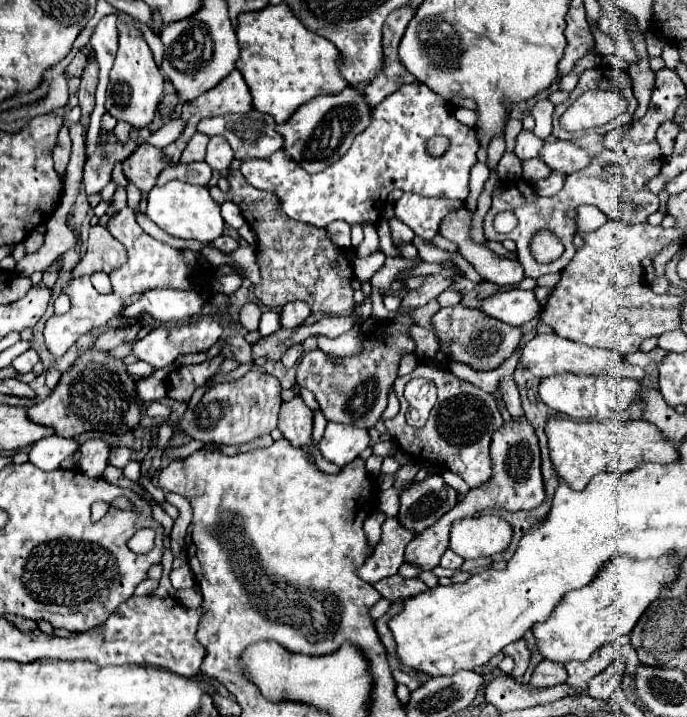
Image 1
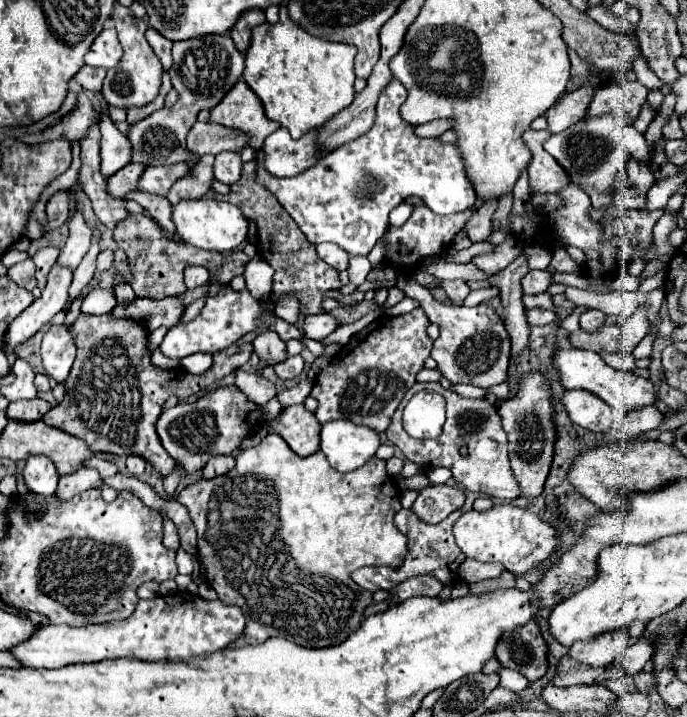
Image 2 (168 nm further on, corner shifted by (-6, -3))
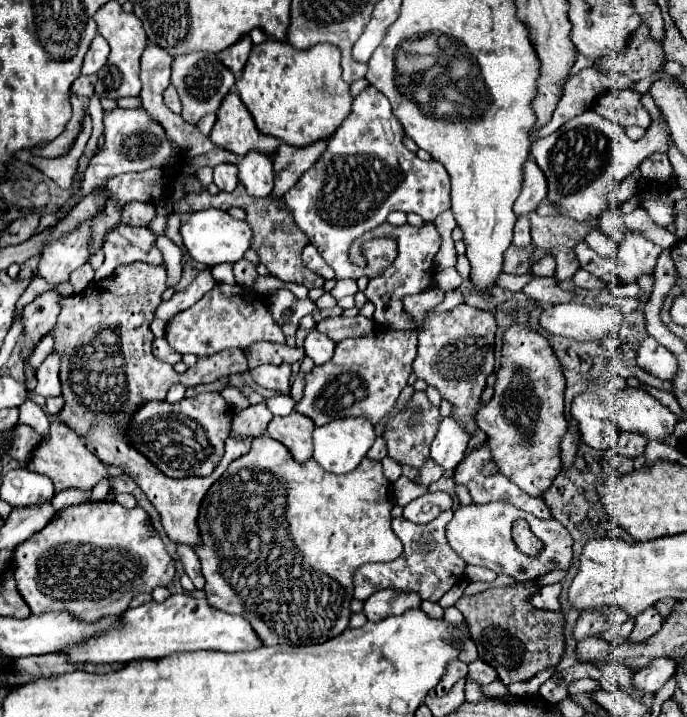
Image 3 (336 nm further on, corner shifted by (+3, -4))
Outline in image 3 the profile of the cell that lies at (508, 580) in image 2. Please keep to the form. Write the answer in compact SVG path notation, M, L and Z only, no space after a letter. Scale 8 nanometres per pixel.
M524 581L508 587L492 587L472 597L460 597L456 607L464 615L470 639L474 639L478 657L496 669L500 681L528 681L538 671L558 665L564 653L564 617L560 611L536 609L530 597L538 593L536 581Z

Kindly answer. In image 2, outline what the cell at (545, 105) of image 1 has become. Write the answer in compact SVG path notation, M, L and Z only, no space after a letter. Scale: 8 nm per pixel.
M581 86L573 92L569 92L567 96L563 96L555 106L551 106L545 116L549 122L549 130L553 134L567 130L569 126L573 126L575 122L579 122L593 98L593 86Z

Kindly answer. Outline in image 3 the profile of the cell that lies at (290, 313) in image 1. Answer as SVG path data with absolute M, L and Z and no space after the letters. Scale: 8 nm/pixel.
M328 317L322 323L316 325L316 329L324 335L328 335L334 343L340 343L346 337L366 337L372 333L374 321L366 317Z

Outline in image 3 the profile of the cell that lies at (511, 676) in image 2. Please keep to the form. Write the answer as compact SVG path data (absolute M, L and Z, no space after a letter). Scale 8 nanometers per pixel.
M548 667L544 671L540 671L536 677L528 679L528 681L522 681L522 683L510 683L508 689L510 689L510 695L516 695L516 697L530 697L530 695L536 695L540 685L552 677L552 673L556 671L556 667Z

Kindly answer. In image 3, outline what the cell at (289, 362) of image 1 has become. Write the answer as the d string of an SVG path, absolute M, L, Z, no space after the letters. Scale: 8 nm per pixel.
M258 365L250 373L260 387L272 389L280 395L290 395L290 379L292 379L290 365Z

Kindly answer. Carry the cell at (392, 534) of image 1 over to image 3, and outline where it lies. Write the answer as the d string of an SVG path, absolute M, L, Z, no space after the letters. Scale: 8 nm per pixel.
M452 509L444 511L428 525L416 525L408 519L392 519L392 529L404 545L396 561L380 563L380 567L360 567L354 573L354 597L366 601L372 593L382 589L396 589L400 593L418 593L422 601L440 601L446 591L464 579L466 563L460 559L446 541L446 523L452 519Z

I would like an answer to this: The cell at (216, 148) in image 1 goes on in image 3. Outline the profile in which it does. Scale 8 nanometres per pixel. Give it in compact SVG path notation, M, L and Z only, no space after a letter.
M222 163L214 167L214 183L220 191L234 191L238 185L238 167Z

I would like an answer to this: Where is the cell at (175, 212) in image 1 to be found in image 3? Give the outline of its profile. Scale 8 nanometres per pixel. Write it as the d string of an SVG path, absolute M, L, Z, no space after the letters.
M206 209L206 211L192 213L190 219L180 227L180 235L184 239L190 257L206 267L214 267L220 263L234 265L244 257L244 253L252 245L252 229L248 227L248 223L238 221L220 209Z

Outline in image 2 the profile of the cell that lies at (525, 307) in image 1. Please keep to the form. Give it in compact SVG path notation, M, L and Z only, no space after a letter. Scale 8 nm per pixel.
M527 308L525 318L531 326L545 326L545 324L555 322L557 314L551 312L551 310L545 310L545 308Z

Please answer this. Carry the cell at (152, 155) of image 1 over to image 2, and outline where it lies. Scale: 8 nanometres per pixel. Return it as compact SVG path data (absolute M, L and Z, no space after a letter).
M131 162L129 166L125 166L125 170L119 170L117 174L113 174L113 178L109 178L109 182L107 182L109 194L113 194L117 198L125 198L125 192L137 188L143 170L145 170L145 164Z

